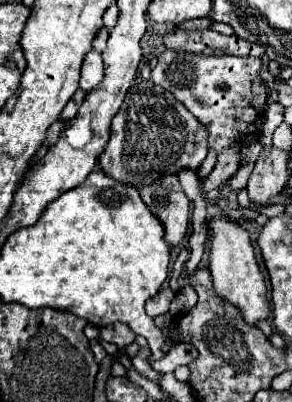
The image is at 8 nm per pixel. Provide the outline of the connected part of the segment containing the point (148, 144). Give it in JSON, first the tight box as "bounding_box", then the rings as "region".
{"bounding_box":[99,81,207,187],"region":[[[151,81],[133,85],[111,123],[111,139],[99,155],[99,167],[115,181],[145,187],[165,175],[197,169],[207,155],[207,131],[187,109]]]}

